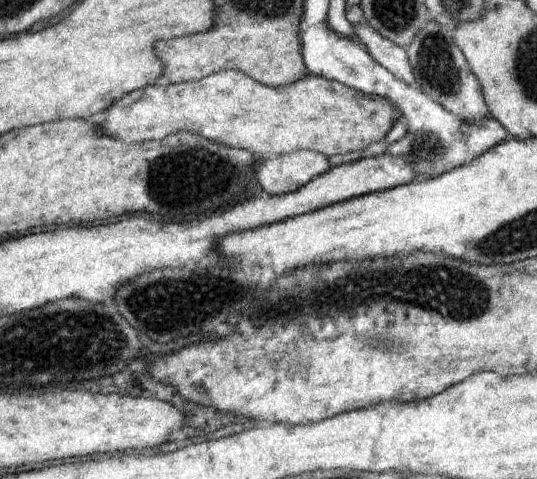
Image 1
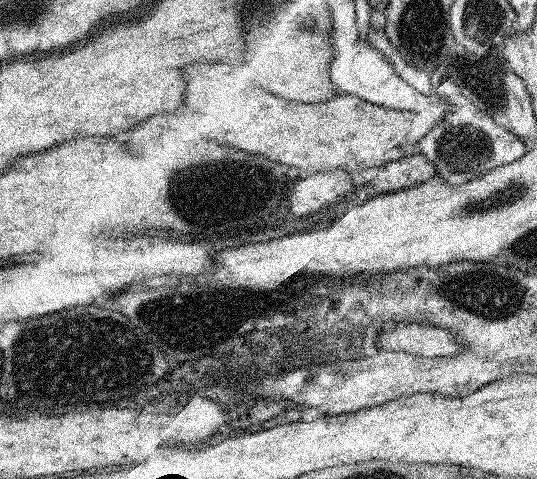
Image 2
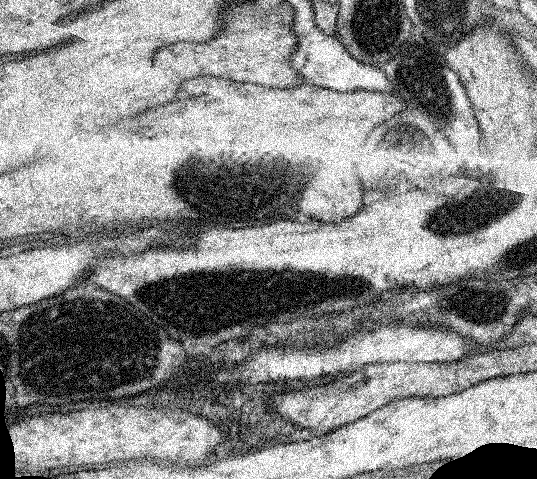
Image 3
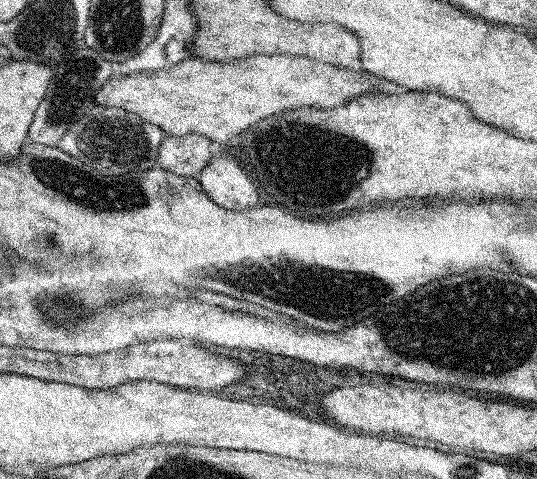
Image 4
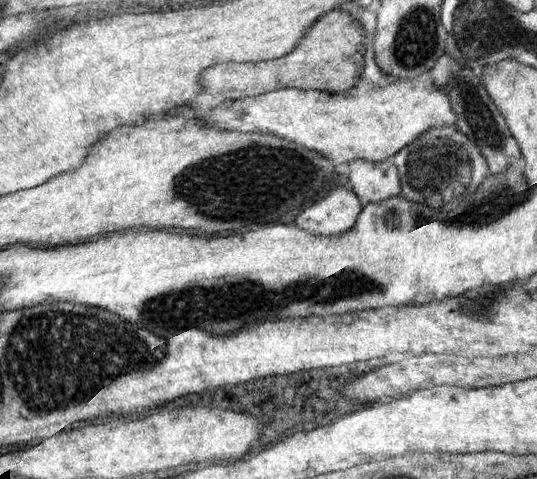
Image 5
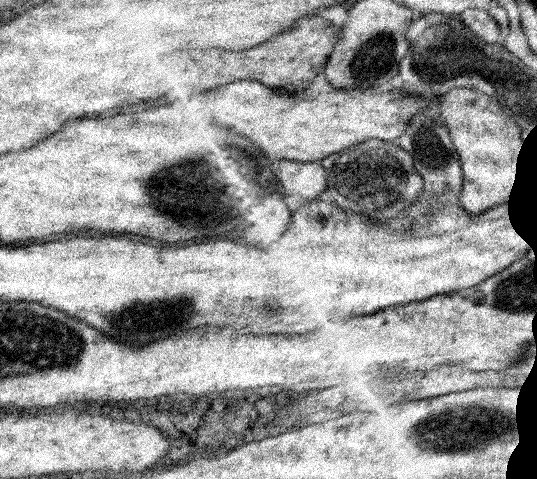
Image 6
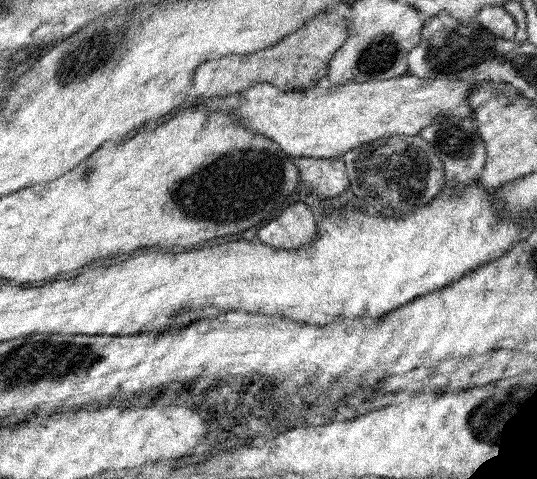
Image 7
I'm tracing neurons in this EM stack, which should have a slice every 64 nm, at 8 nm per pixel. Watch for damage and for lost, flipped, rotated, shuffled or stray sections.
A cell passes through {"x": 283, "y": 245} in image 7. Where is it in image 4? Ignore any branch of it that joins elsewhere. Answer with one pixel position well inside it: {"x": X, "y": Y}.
{"x": 225, "y": 184}

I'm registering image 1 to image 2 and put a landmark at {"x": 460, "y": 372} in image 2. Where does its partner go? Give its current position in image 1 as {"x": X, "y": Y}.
{"x": 426, "y": 374}

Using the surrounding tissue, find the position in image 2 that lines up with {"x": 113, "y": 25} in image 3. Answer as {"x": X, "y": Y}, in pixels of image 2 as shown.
{"x": 153, "y": 46}

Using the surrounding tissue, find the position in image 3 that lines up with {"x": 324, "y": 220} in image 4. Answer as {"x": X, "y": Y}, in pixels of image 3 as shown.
{"x": 223, "y": 229}

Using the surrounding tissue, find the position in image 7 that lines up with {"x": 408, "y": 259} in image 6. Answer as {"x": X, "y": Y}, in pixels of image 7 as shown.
{"x": 432, "y": 242}

